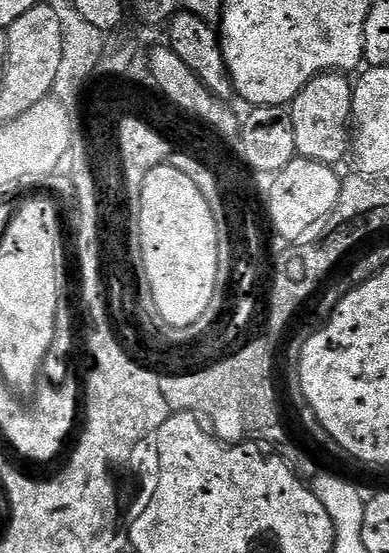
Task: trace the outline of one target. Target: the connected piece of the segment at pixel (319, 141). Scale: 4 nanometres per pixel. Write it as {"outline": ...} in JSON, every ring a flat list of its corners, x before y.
{"outline":[[341,72,315,76,311,84,295,96,291,113,295,124,295,148,298,155,307,160,336,167,351,150,351,121,354,83,348,82]]}

